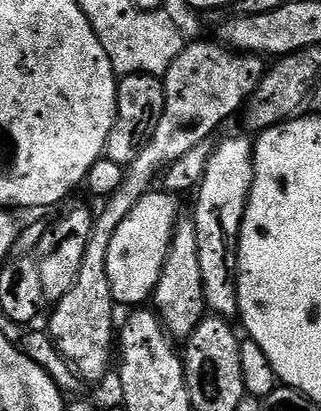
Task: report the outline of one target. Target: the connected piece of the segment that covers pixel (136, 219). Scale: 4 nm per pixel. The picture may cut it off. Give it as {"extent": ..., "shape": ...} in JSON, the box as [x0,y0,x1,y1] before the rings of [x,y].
{"extent":[109,190,181,306],"shape":[[[152,190],[140,198],[137,206],[129,210],[129,218],[117,226],[113,242],[109,246],[109,282],[116,305],[143,306],[152,299],[157,278],[161,278],[163,263],[175,233],[175,225],[181,219],[179,204],[174,195],[164,190]]]}

